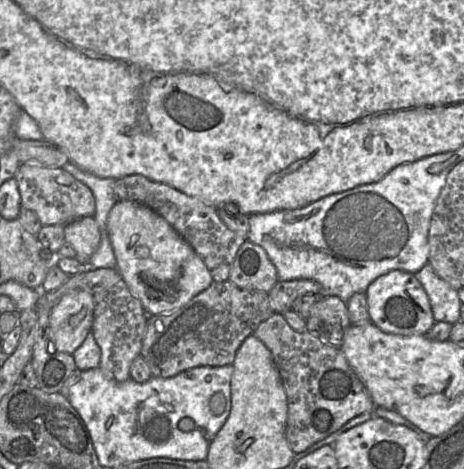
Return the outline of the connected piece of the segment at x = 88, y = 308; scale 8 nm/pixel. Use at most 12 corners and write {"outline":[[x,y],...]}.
{"outline":[[72,291],[49,317],[51,341],[73,354],[92,329],[94,295]]}

